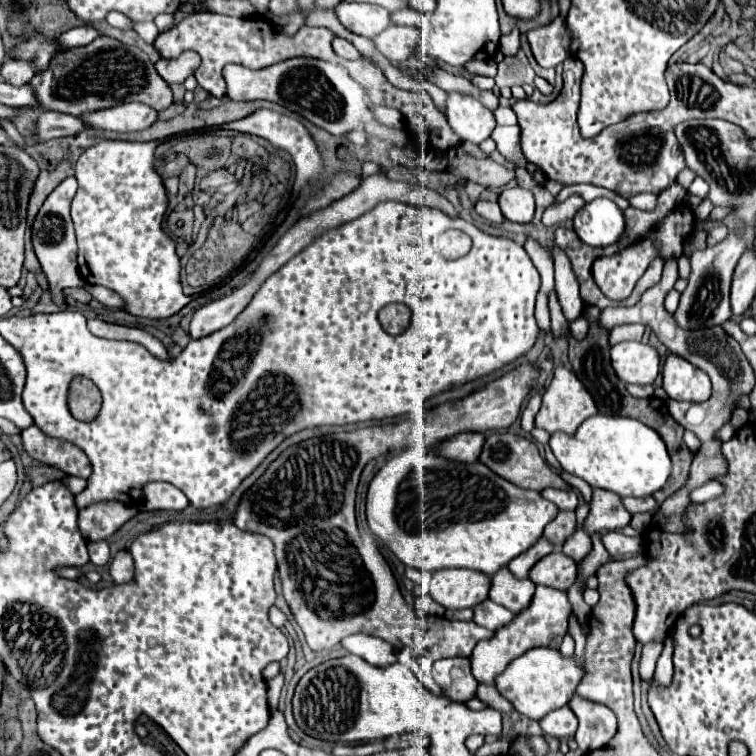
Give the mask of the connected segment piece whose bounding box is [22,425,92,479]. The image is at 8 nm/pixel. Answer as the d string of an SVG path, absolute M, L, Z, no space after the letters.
M30 425L22 431L22 445L32 459L56 467L66 475L86 479L92 473L88 457L76 445L46 437L36 425Z

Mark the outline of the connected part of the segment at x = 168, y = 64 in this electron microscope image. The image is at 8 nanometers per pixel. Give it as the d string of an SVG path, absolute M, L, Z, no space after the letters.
M182 53L176 59L160 59L154 67L158 75L172 85L172 83L182 83L188 75L196 71L198 65L200 65L200 57L196 53Z

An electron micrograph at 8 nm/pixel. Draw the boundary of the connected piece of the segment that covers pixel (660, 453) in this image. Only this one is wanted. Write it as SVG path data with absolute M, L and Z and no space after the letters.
M594 415L586 419L574 435L554 433L550 437L550 449L564 471L578 475L590 487L608 489L620 497L648 497L666 485L672 471L662 437L634 417Z

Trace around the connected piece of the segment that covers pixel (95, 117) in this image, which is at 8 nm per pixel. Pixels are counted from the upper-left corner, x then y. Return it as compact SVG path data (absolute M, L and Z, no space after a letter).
M122 103L114 109L98 109L98 113L80 115L80 119L94 127L106 131L142 131L156 121L156 111L142 103Z

